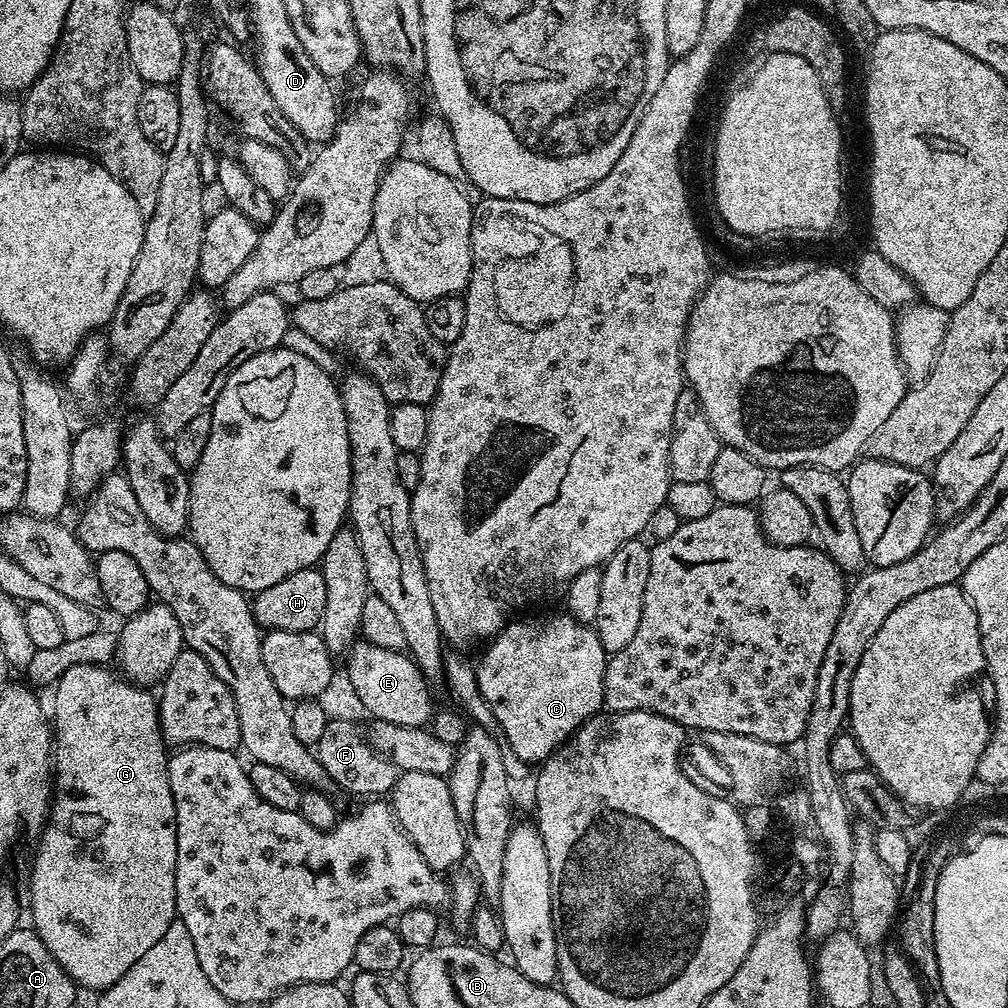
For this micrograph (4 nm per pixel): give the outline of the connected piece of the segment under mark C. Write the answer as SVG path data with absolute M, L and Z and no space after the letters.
M569 614L544 616L541 620L520 619L524 618L505 623L503 630L483 649L484 657L475 665L476 681L482 698L490 706L494 724L504 731L503 739L510 742L510 750L528 765L536 766L604 708L604 675L609 653L605 652L595 627Z

